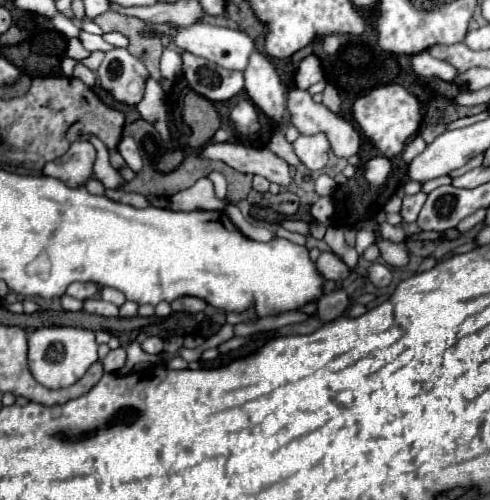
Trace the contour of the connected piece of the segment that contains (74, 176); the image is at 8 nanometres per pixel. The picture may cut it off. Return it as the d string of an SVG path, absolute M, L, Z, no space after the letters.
M87 140L73 142L71 148L61 158L45 164L43 174L61 180L67 186L85 184L93 172L95 156L97 156L97 152L91 142L87 142Z

